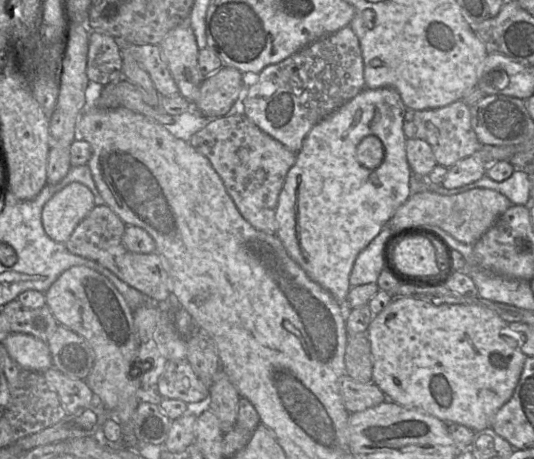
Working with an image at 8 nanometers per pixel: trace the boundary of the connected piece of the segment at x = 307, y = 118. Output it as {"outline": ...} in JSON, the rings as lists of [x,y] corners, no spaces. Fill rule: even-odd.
{"outline":[[[349,26],[300,49],[281,62],[266,66],[244,99],[244,115],[263,132],[298,153],[305,136],[323,118],[365,88],[359,41]]]}

